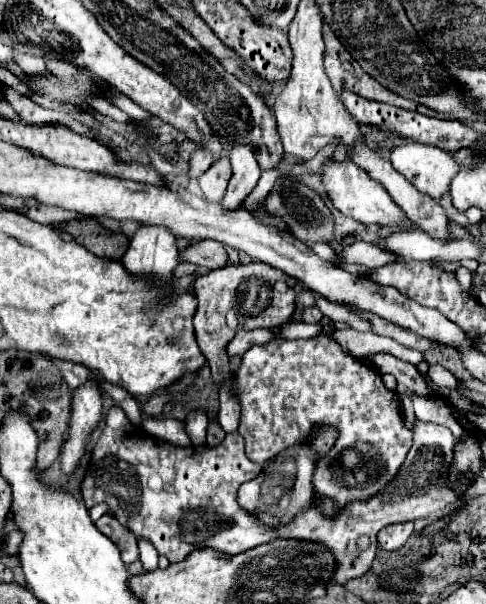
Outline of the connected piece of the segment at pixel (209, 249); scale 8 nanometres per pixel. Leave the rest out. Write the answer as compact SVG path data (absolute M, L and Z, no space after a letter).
M200 240L188 246L184 252L180 252L180 258L208 270L224 268L228 264L228 254L226 254L224 244L214 242L214 240Z

